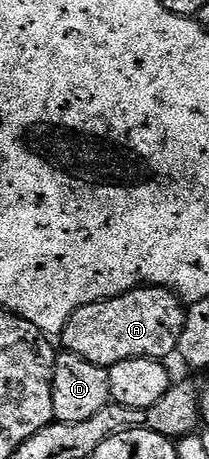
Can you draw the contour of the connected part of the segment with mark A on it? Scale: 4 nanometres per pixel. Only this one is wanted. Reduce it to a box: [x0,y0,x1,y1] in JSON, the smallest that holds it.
[62,286,186,368]

